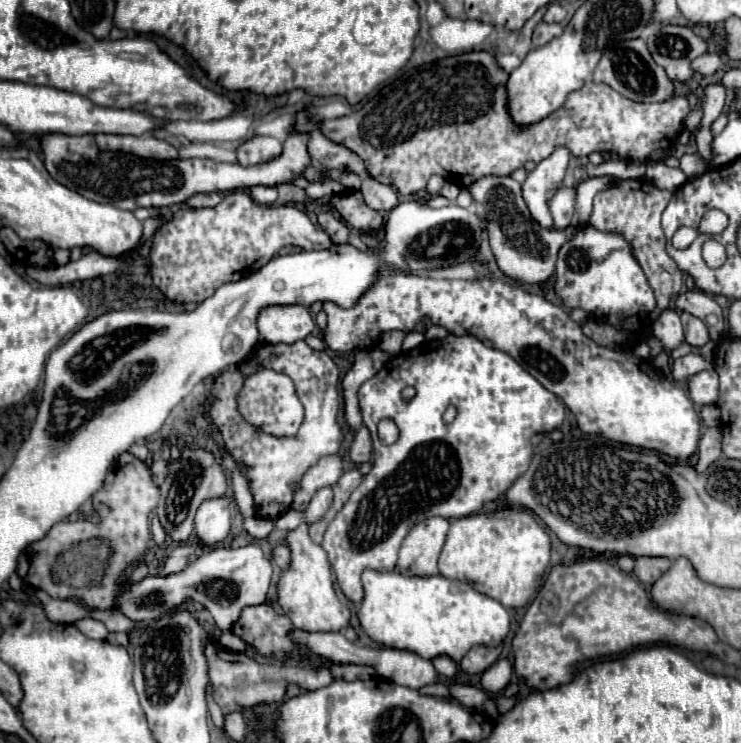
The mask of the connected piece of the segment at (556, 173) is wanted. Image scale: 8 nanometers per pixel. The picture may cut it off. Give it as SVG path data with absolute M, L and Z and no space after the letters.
M557 147L549 157L537 163L537 167L527 175L523 183L523 199L533 219L537 219L541 227L549 227L549 229L553 227L553 219L549 215L549 205L547 205L549 191L561 185L569 159L571 159L571 151L567 147Z

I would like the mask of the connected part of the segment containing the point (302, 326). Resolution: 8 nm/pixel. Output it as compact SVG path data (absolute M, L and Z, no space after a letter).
M271 305L261 309L257 317L259 339L271 345L295 343L305 339L315 327L307 307L301 305Z

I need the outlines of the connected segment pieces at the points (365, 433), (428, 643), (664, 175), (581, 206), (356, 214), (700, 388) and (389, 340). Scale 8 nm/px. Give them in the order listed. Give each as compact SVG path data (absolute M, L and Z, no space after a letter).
M361 427L353 439L353 447L351 447L351 459L355 463L365 463L369 461L371 457L371 435L369 435L369 429L367 427Z
M363 571L365 599L357 611L361 627L379 645L391 649L413 651L423 659L435 659L439 655L451 657L455 663L475 647L497 647L509 633L507 609L475 591L469 583L435 577L405 577L399 571Z
M661 161L649 163L645 177L647 177L653 185L657 185L657 187L661 187L661 189L667 189L667 191L671 191L671 193L677 191L677 187L681 187L681 185L687 181L687 177L685 177L685 173L683 173L681 169L667 167L667 165L661 163Z
M595 177L595 179L589 179L589 181L583 181L579 187L577 187L577 213L573 215L573 227L581 227L581 225L587 225L589 221L589 215L591 215L591 203L593 203L593 197L603 191L605 187L611 185L611 181L615 183L615 179L611 177Z
M359 191L335 195L333 205L347 223L351 223L353 227L357 227L361 231L377 231L383 227L381 213L367 207L363 201L363 195Z
M715 369L699 371L697 375L689 377L689 397L693 391L693 403L697 405L713 405L717 401L719 391L719 377Z
M387 331L379 339L379 349L389 353L389 355L397 355L401 351L401 339L403 337L405 337L403 331Z

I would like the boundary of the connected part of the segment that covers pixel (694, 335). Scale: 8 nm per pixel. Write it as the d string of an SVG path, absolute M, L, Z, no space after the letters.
M681 313L681 323L683 323L683 331L685 331L685 343L689 345L705 345L709 341L709 331L705 327L705 323L689 313Z

